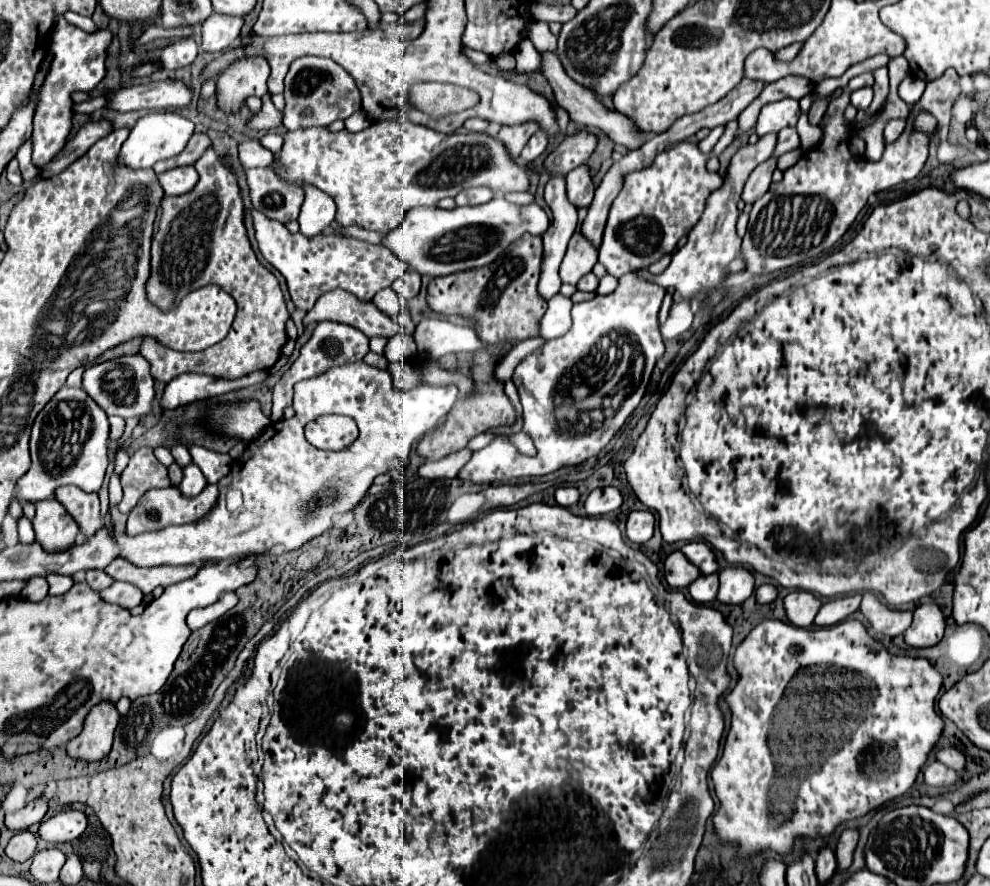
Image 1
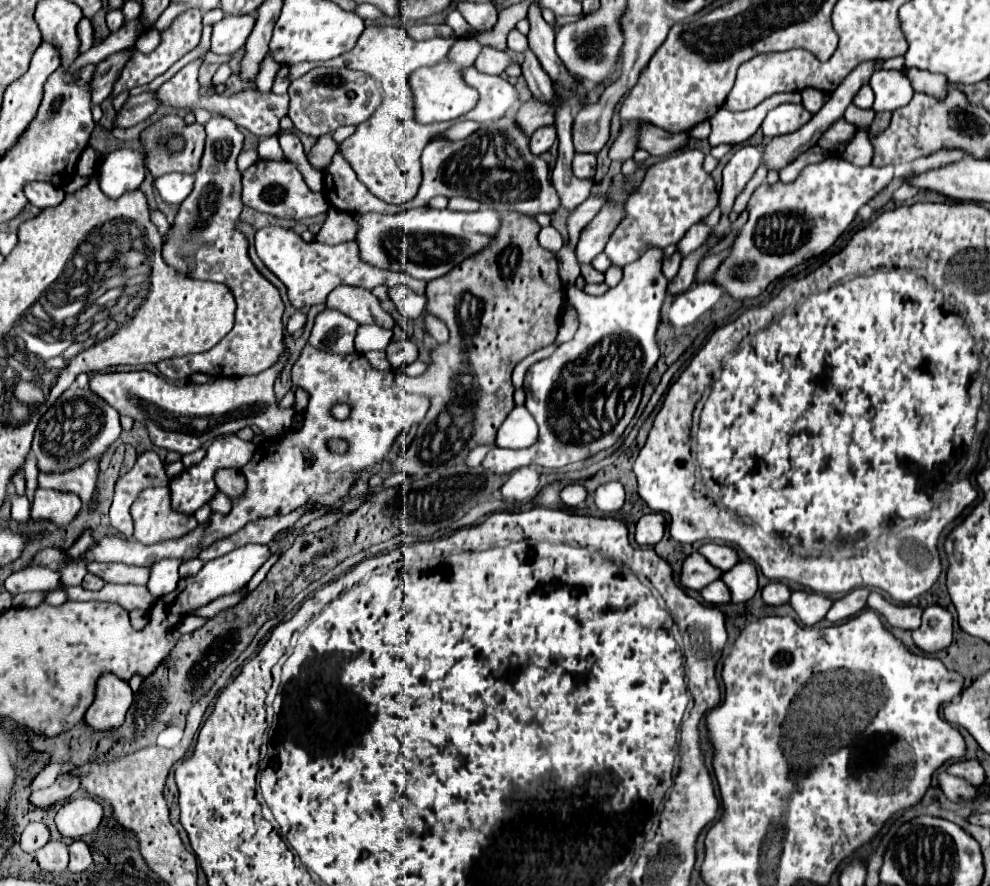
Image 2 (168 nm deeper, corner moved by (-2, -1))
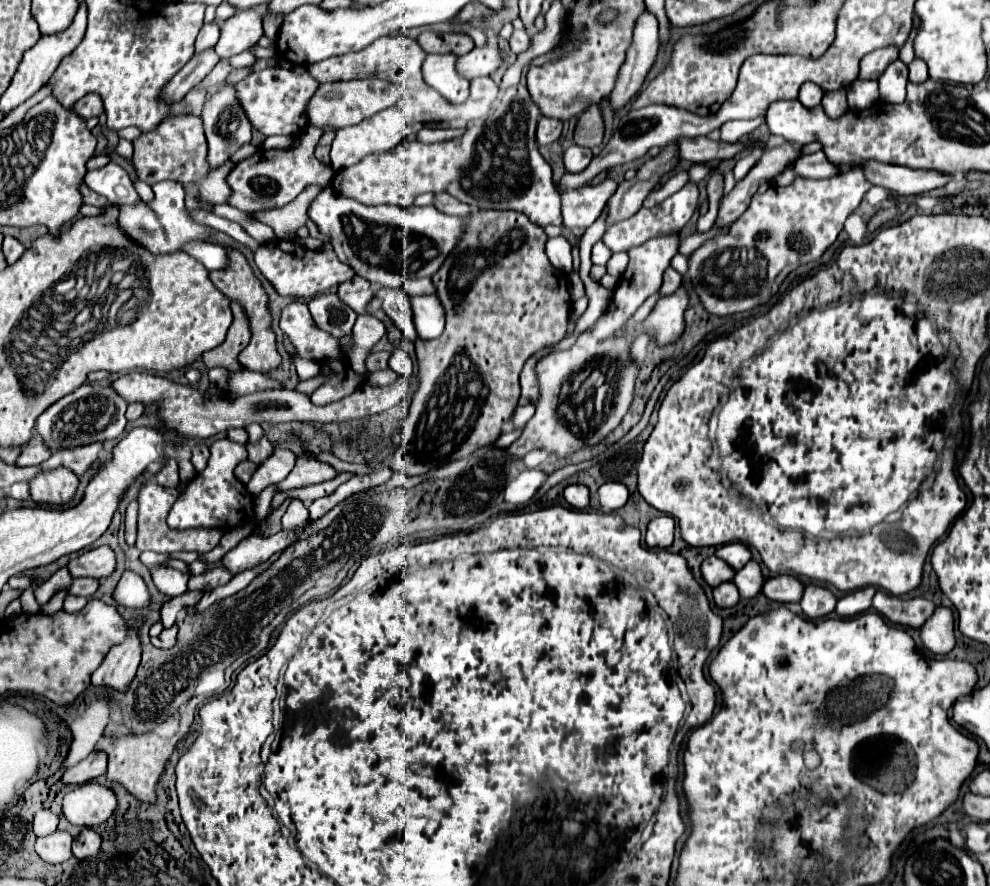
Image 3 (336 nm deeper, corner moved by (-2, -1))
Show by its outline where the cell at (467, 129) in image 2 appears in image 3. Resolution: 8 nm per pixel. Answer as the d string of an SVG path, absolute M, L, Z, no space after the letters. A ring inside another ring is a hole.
M422 128L418 132L420 142L442 142L442 140L452 140L458 138L464 130L440 130L440 128Z

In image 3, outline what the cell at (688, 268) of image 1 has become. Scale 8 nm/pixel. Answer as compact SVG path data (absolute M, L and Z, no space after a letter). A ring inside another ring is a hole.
M752 154L742 156L742 158L736 162L736 166L734 166L734 176L736 176L736 180L742 180L756 162L758 162L758 160L756 160Z

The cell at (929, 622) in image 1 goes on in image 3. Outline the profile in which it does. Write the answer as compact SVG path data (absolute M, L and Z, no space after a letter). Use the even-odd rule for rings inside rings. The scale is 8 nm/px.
M936 608L934 614L922 626L922 642L934 654L948 654L954 644L954 616L950 608Z

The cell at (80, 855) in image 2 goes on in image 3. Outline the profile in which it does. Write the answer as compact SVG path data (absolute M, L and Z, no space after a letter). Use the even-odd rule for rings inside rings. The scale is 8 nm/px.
M84 828L76 838L74 838L74 844L72 844L72 852L78 860L84 860L84 858L90 858L90 856L96 856L98 850L100 850L100 834L94 832L92 828Z

